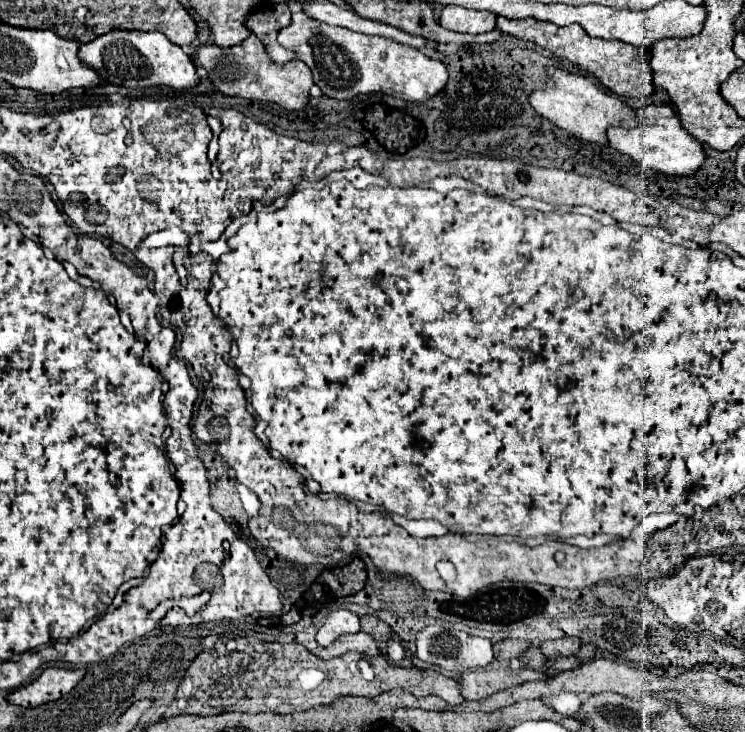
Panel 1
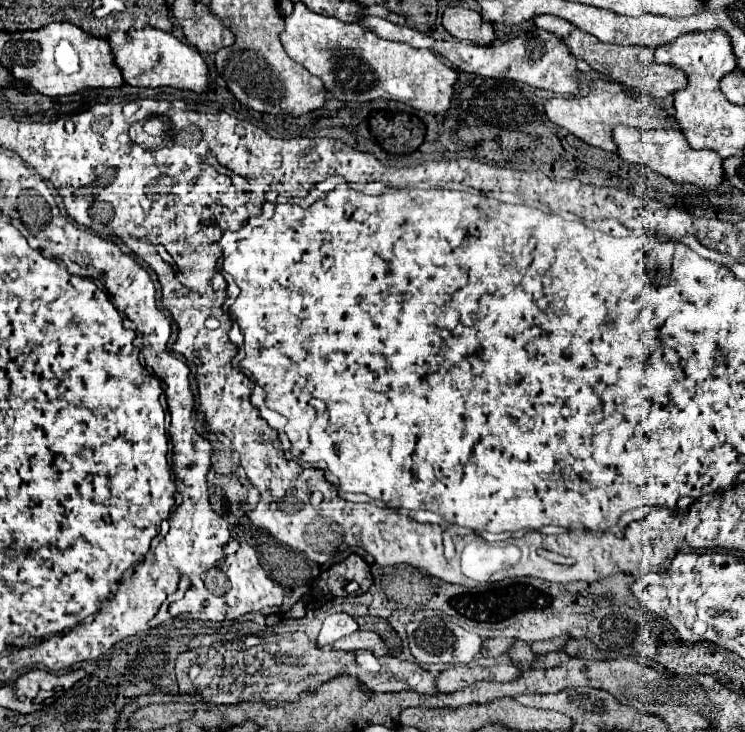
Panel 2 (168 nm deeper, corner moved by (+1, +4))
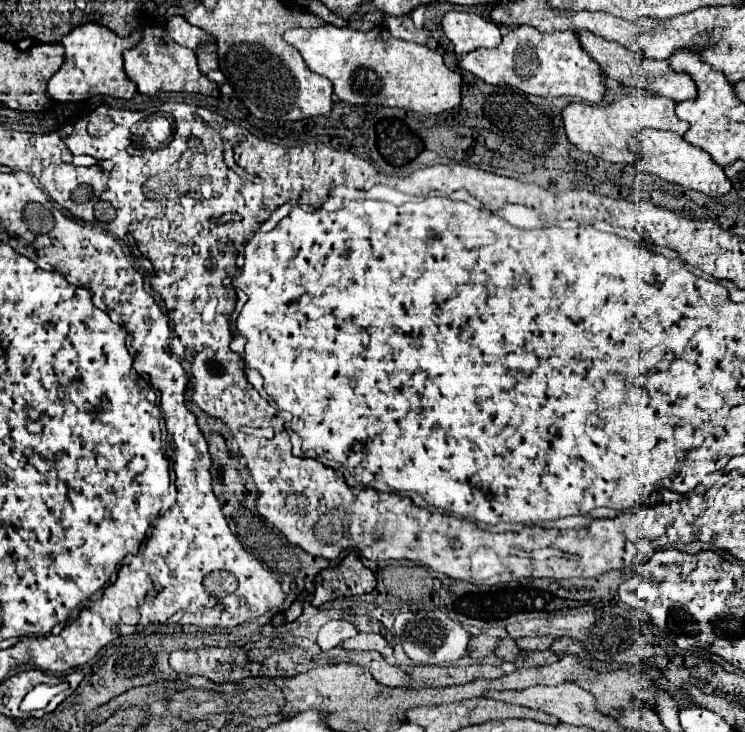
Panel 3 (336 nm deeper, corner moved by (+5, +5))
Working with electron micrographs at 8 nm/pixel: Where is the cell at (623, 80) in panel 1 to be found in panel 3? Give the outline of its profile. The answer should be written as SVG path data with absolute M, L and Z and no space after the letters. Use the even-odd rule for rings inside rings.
M575 31L577 37L579 37L579 43L581 47L591 55L591 59L595 59L601 67L601 71L619 81L621 85L627 85L627 87L637 87L637 89L647 89L651 93L657 93L657 95L663 95L663 97L669 97L673 101L687 101L687 99L693 99L697 95L697 87L695 83L691 81L691 77L687 73L675 73L667 61L657 61L657 59L647 59L645 55L639 55L619 43L611 43L611 41L605 41L605 39L599 39L595 37L593 33L589 31Z

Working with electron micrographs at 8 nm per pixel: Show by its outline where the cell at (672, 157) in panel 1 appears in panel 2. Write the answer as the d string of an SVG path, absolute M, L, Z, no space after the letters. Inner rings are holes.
M617 126L613 130L613 140L619 148L619 156L627 162L633 164L641 164L647 166L679 184L693 184L697 188L707 188L707 190L715 190L719 188L721 180L723 180L723 158L715 156L715 152L711 150L693 150L683 132L679 130L671 130L671 128L663 128L663 130L637 130L637 128L629 128L629 126Z

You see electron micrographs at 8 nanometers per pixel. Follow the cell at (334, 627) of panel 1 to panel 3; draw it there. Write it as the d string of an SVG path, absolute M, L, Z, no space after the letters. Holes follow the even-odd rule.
M329 621L325 623L321 629L319 629L319 635L317 635L317 645L327 651L327 649L333 649L337 647L343 639L349 639L357 635L357 629L353 623L349 621Z

